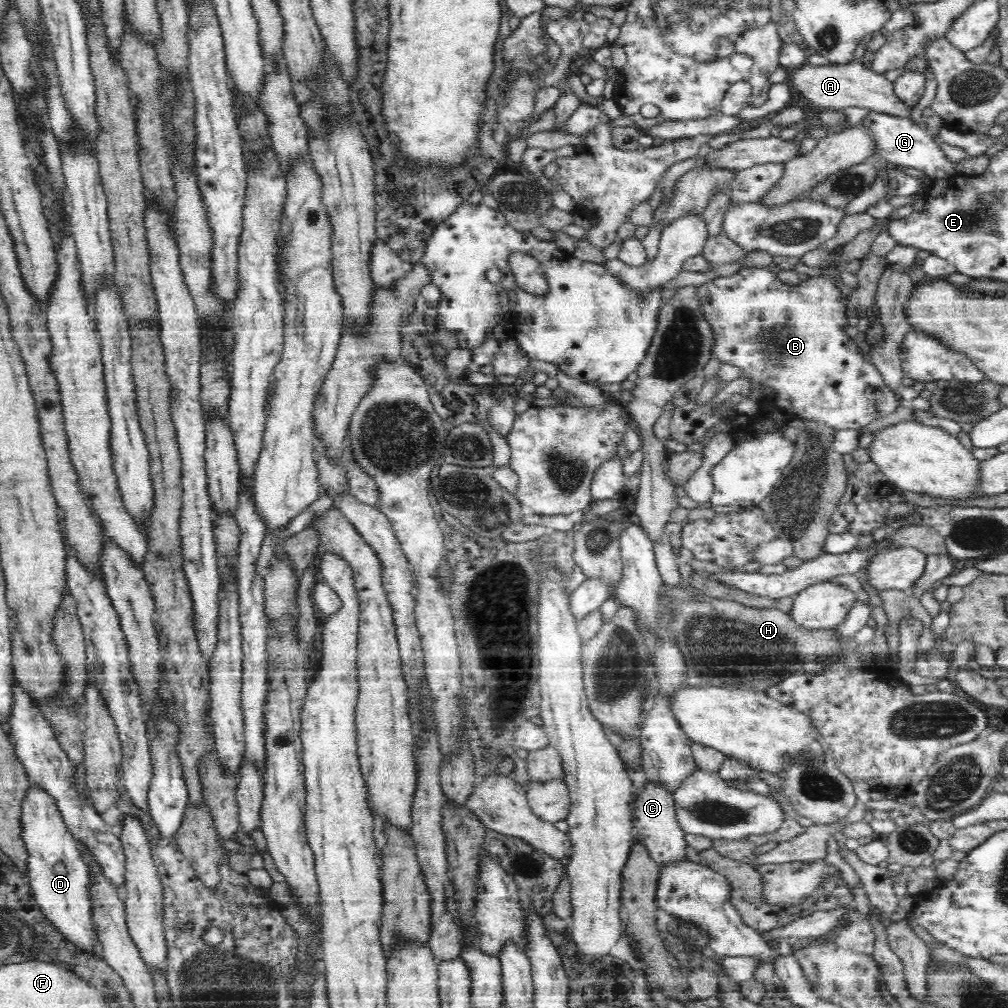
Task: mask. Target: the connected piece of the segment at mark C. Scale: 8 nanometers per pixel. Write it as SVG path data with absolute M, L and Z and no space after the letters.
M648 777L646 782L642 784L642 788L632 792L629 796L630 821L632 821L634 832L636 832L634 834L635 844L642 847L648 857L658 866L664 862L670 862L674 858L683 858L683 860L686 858L687 843L684 833L680 831L680 827L676 823L676 812L671 791L668 783L664 783L664 781L660 783L658 779Z

